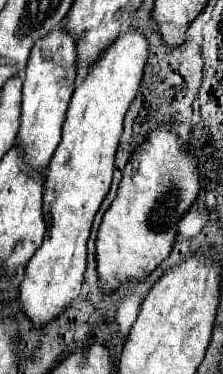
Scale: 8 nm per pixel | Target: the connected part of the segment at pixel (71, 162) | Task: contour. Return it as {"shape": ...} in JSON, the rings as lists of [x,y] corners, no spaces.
{"shape":[[[130,26],[100,54],[98,60],[94,60],[92,66],[88,66],[88,74],[74,90],[62,128],[62,142],[58,144],[46,172],[44,220],[48,230],[42,246],[30,258],[26,276],[20,284],[20,306],[38,326],[56,318],[80,294],[86,272],[86,242],[90,226],[110,190],[122,122],[138,94],[146,58],[148,36]]]}

